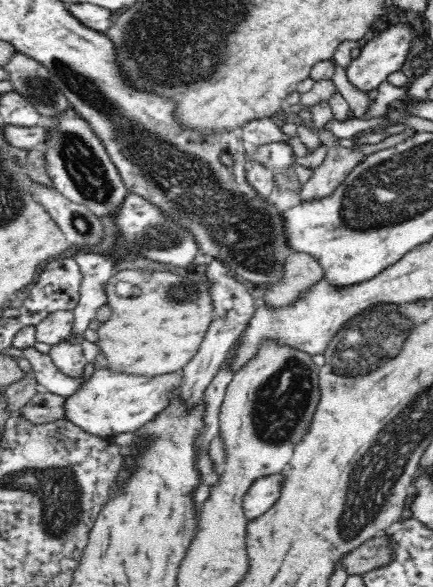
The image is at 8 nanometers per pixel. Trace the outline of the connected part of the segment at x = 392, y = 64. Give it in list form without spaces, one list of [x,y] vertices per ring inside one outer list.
[[[386,24],[383,28],[378,29],[377,35],[360,48],[359,57],[354,58],[346,67],[345,73],[348,82],[354,85],[355,89],[367,94],[378,89],[381,83],[386,82],[392,73],[402,69],[402,65],[407,61],[406,55],[409,54],[408,51],[412,47],[414,37],[414,28],[405,24]]]

